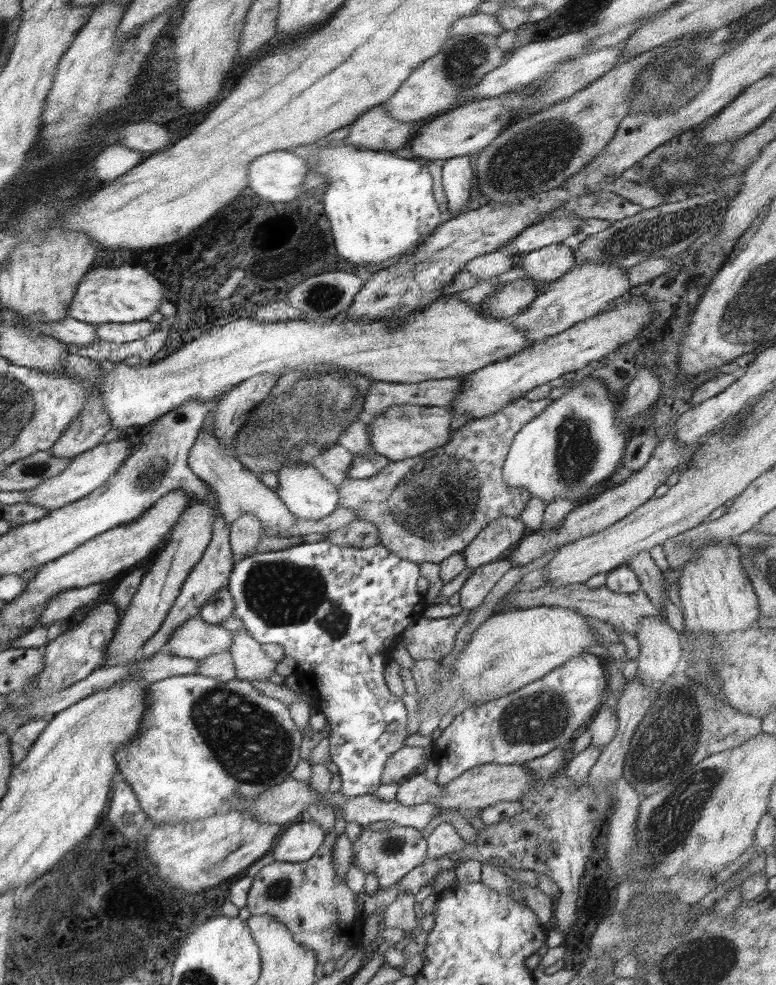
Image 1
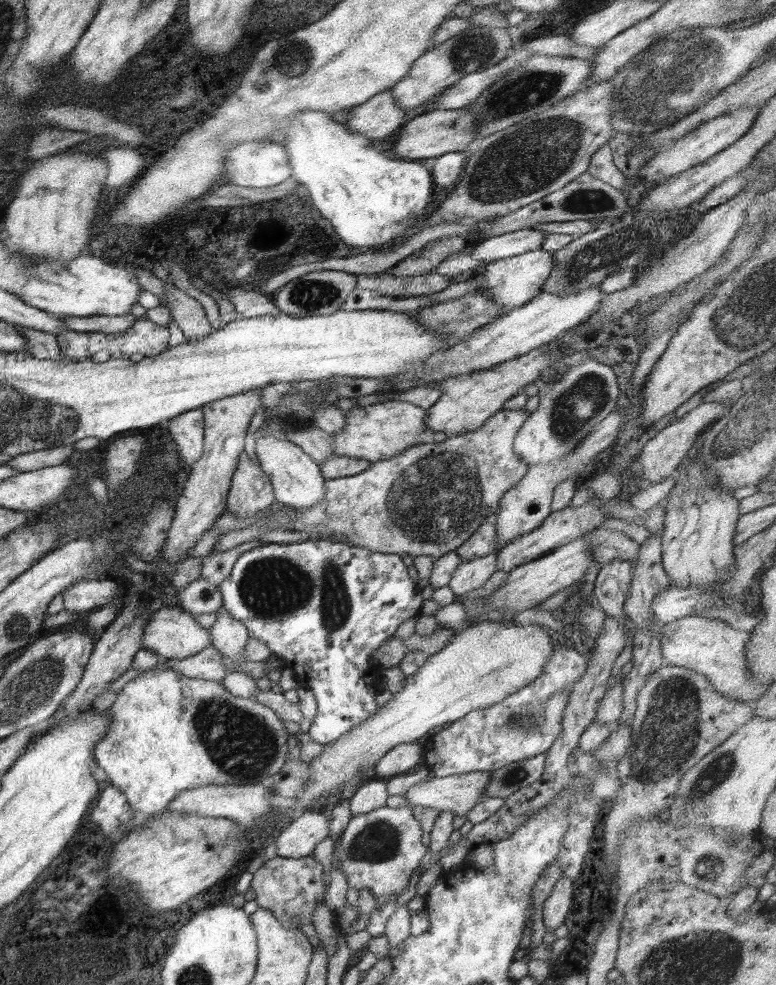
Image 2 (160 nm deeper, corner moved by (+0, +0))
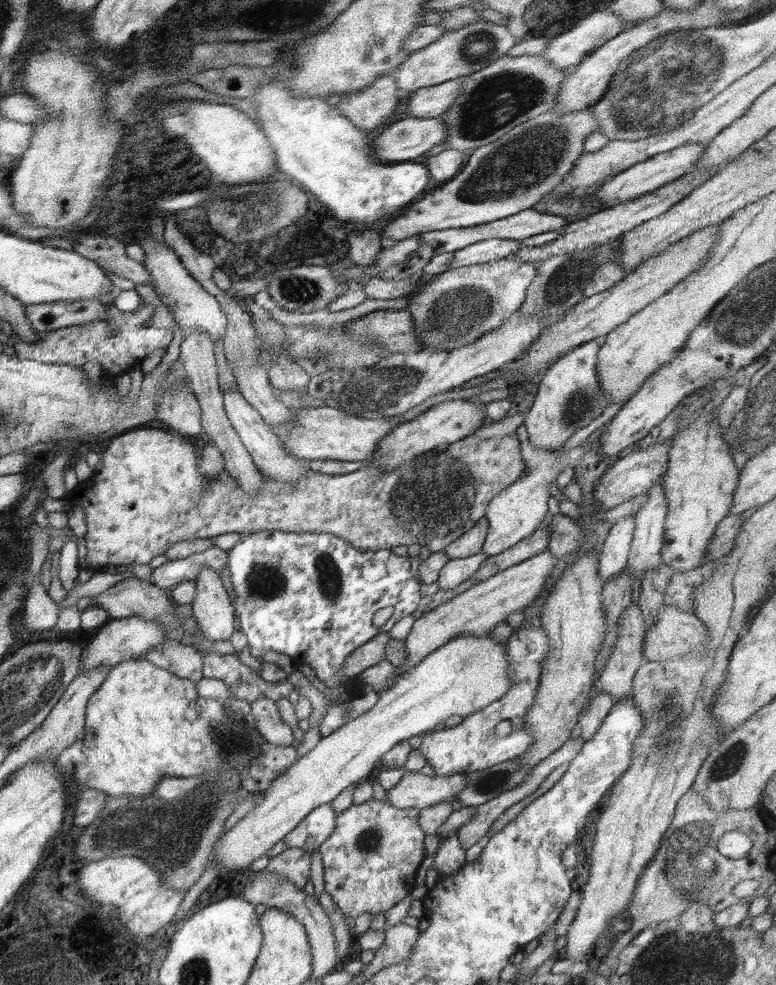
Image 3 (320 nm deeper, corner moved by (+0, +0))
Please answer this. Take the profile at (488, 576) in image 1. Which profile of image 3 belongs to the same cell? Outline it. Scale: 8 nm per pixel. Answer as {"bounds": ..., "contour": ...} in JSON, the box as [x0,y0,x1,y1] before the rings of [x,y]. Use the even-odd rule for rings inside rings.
{"bounds":[436,551,489,589],"contour":[[[480,551],[478,554],[461,559],[448,559],[440,574],[436,584],[440,589],[454,589],[459,586],[464,580],[472,579],[474,574],[480,570],[482,561],[489,556]]]}

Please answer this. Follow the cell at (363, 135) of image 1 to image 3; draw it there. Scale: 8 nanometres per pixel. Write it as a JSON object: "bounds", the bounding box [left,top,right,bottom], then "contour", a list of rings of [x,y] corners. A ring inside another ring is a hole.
{"bounds":[337,74,400,130],"contour":[[[390,74],[384,75],[367,86],[366,90],[342,96],[337,110],[358,128],[372,130],[396,112],[400,102],[398,90],[396,79]]]}

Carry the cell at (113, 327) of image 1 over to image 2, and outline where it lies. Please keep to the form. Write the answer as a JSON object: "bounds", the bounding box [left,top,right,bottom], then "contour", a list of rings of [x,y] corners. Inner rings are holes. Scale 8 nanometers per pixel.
{"bounds":[61,313,137,334],"contour":[[[132,313],[122,316],[67,316],[61,317],[63,324],[70,331],[79,333],[97,332],[104,334],[116,334],[127,331],[137,318]]]}

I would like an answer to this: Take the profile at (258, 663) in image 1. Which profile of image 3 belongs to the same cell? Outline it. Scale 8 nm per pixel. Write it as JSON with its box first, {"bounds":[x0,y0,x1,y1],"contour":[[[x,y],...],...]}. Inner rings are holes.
{"bounds":[191,568,236,640],"contour":[[[204,568],[193,582],[196,583],[196,594],[191,607],[199,630],[208,640],[229,640],[229,636],[236,631],[235,608],[220,575],[212,568]]]}

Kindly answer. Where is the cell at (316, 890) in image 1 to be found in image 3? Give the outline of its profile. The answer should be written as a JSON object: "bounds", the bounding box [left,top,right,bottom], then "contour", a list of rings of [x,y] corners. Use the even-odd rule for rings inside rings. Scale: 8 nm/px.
{"bounds":[262,848,311,890],"contour":[[[287,848],[278,856],[270,858],[262,871],[283,876],[303,890],[303,886],[310,881],[311,853],[301,848]]]}

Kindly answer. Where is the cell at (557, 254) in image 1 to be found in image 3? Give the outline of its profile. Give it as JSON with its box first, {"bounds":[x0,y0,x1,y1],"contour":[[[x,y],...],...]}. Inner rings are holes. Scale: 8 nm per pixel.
{"bounds":[405,255,535,350],"contour":[[[515,255],[497,261],[450,268],[446,272],[435,275],[434,278],[422,280],[419,288],[408,296],[410,304],[405,307],[405,310],[412,315],[417,338],[423,342],[427,350],[454,350],[458,346],[472,344],[485,334],[500,328],[501,323],[506,322],[511,314],[522,306],[527,288],[535,274],[535,264],[522,262]]]}

